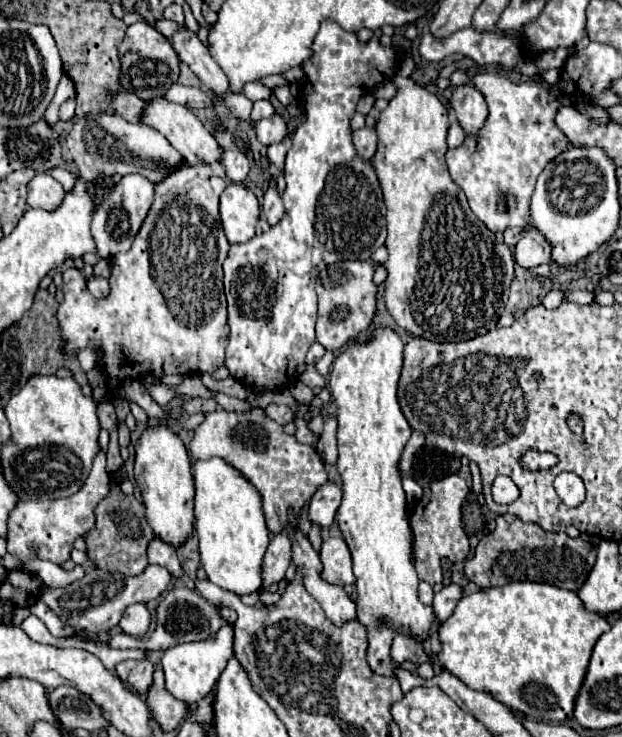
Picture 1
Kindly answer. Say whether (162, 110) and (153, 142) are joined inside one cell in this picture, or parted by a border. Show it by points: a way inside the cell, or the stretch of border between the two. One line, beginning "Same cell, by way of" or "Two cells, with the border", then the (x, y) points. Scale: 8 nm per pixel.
Two cells, with the border (142, 122), (151, 127), (151, 129), (161, 133), (163, 137), (166, 137), (167, 141), (184, 157), (186, 164)

